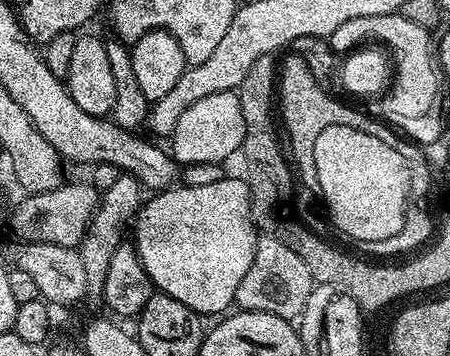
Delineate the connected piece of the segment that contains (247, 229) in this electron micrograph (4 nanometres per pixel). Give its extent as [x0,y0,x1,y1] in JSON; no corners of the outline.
[132,178,260,318]

